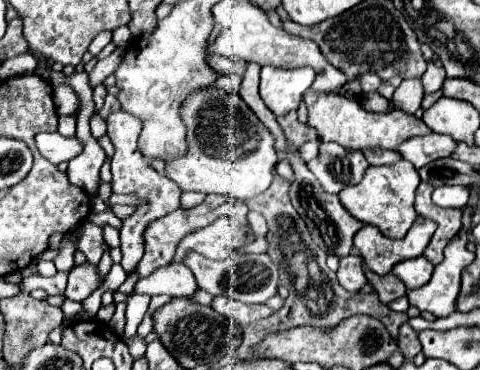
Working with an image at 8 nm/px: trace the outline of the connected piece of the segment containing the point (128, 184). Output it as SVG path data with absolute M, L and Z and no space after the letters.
M117 110L113 114L109 114L107 118L107 134L115 146L115 154L111 160L111 174L113 174L113 192L115 194L133 194L139 200L143 200L141 206L135 206L133 216L127 216L121 228L121 252L123 252L123 260L121 266L127 274L133 274L141 256L143 256L143 230L147 228L147 224L151 220L155 220L157 216L165 216L171 210L177 210L181 206L181 188L177 188L177 182L169 180L165 174L155 172L147 160L141 156L141 150L137 146L137 138L141 132L141 120L125 110Z

